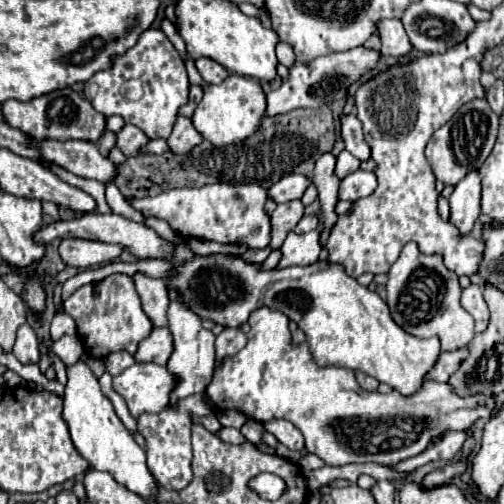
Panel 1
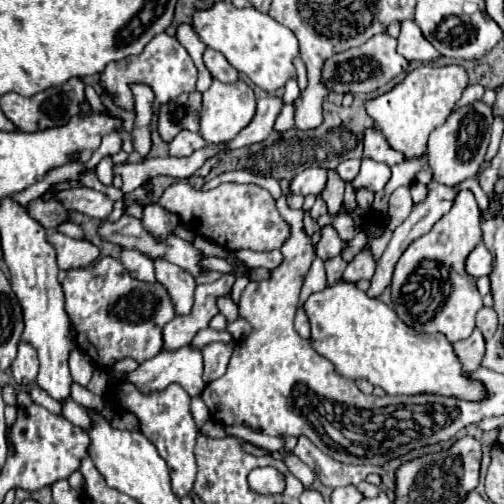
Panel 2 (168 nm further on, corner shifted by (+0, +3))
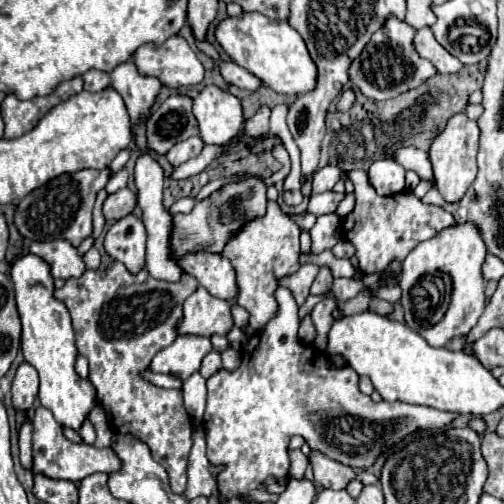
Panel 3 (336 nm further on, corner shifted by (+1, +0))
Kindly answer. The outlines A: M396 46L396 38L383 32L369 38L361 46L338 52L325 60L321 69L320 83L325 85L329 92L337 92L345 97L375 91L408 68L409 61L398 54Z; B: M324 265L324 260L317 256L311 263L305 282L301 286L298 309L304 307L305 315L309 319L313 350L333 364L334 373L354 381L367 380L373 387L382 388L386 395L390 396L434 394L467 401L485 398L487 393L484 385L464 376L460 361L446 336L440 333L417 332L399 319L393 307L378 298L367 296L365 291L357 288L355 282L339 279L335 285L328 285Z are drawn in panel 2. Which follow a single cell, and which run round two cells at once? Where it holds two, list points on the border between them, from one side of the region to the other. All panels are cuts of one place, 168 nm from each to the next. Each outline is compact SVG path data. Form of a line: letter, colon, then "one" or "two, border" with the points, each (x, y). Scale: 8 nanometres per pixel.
A: one
B: two, border (327, 285), (312, 293), (303, 302), (303, 306)

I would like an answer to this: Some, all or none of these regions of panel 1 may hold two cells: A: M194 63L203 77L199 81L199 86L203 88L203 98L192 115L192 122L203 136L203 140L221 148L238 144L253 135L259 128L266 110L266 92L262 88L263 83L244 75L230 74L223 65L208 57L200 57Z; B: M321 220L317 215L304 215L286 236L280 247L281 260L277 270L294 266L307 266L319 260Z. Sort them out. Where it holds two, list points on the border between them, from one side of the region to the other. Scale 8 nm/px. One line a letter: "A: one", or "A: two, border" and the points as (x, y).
A: two, border (229, 73), (218, 84), (202, 79)
B: two, border (319, 229), (299, 233), (292, 231)

